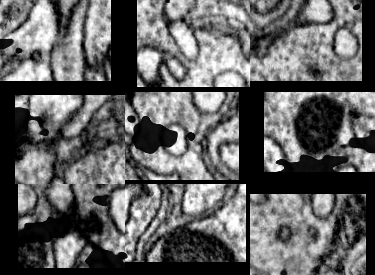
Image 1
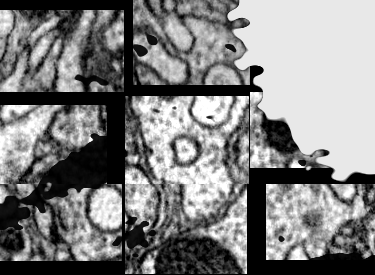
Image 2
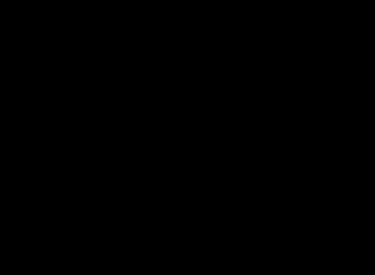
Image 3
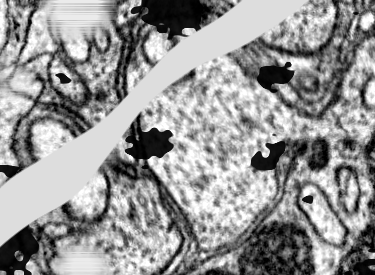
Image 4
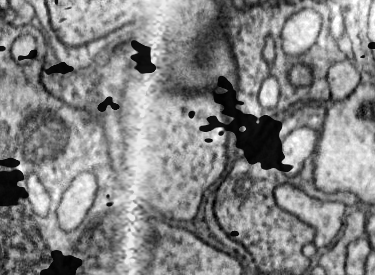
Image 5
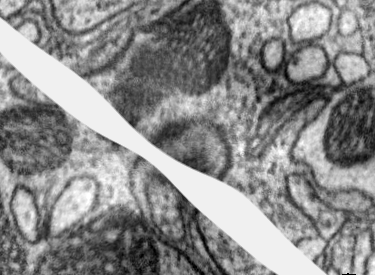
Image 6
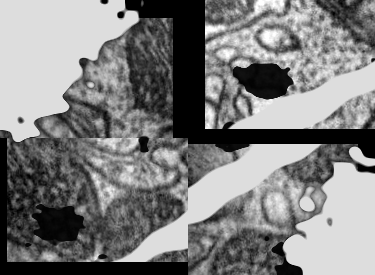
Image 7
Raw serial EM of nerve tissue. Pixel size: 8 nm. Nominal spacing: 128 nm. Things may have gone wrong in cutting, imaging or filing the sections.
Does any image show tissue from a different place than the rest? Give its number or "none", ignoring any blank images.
none

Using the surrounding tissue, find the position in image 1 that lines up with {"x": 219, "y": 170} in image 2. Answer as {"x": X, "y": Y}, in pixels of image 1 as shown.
{"x": 209, "y": 162}

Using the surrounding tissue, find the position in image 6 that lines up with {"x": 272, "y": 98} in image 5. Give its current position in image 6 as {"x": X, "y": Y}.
{"x": 278, "y": 96}

